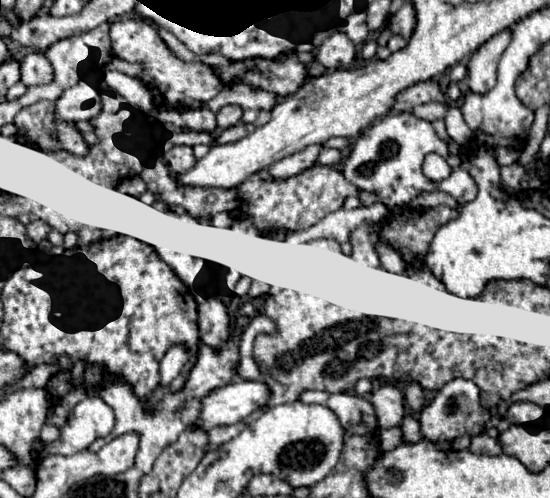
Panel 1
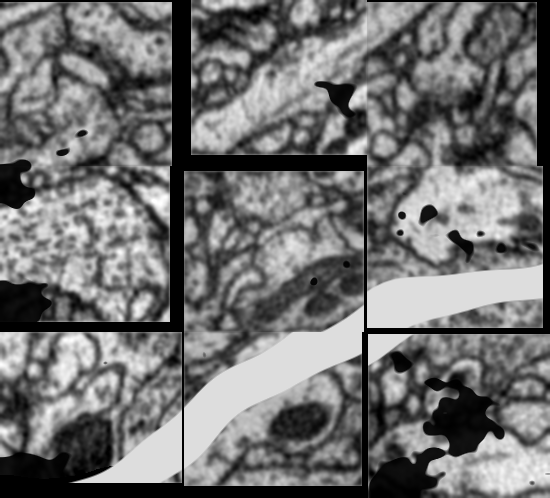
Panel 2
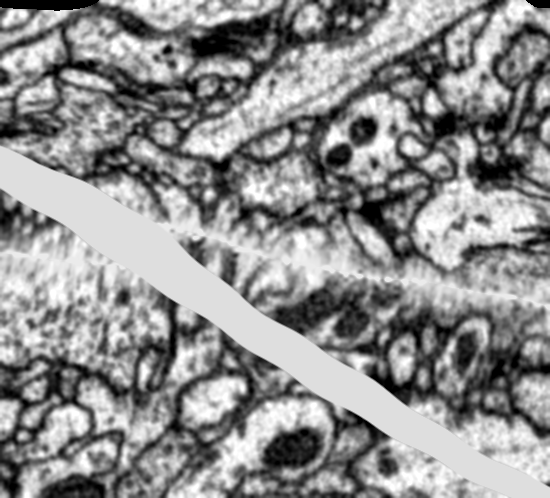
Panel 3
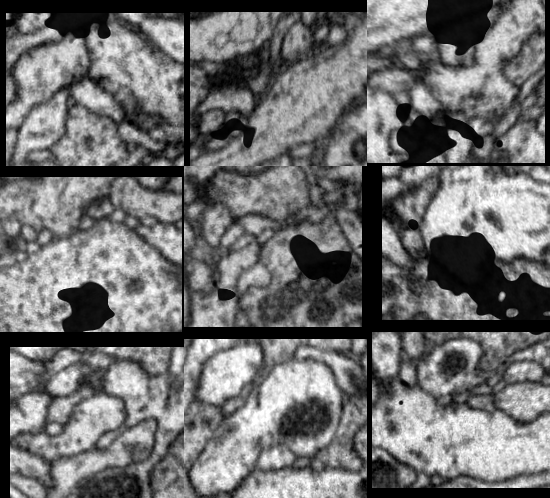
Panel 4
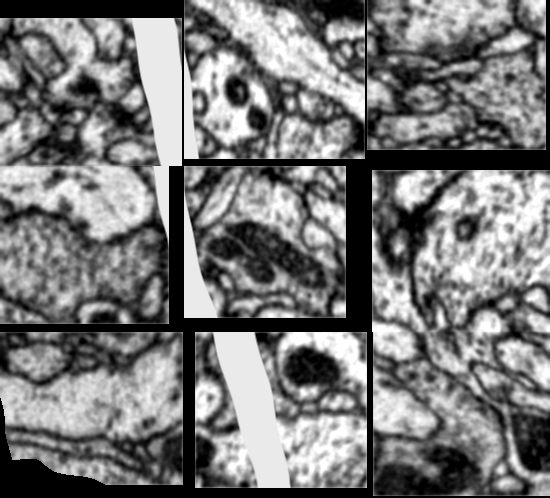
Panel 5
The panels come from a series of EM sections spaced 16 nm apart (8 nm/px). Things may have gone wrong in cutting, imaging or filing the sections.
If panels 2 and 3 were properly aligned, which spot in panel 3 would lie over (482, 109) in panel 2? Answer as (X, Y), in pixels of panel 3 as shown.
(506, 132)

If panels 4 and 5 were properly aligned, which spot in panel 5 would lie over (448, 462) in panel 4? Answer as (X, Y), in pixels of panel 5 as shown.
(115, 426)

